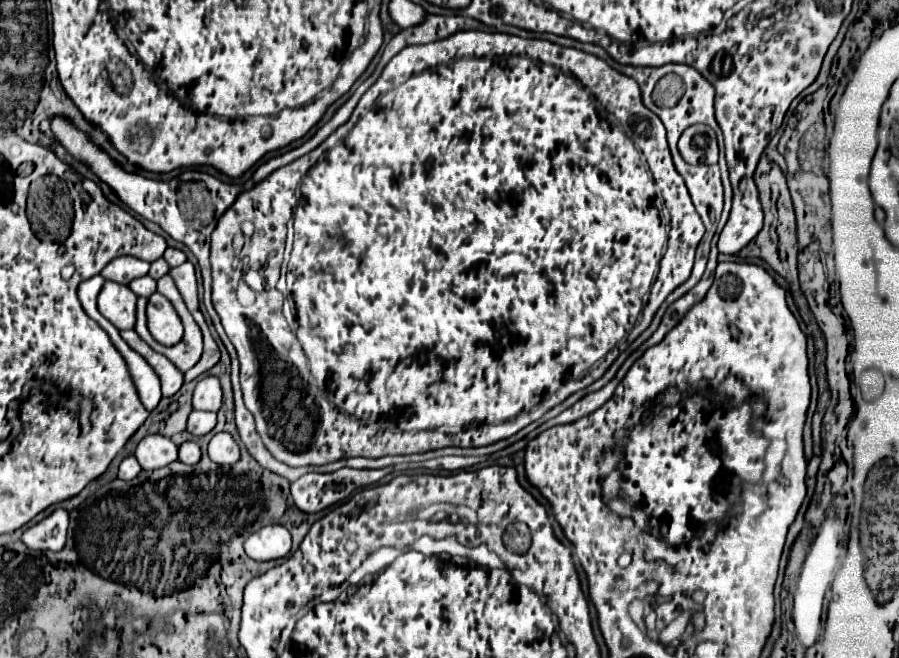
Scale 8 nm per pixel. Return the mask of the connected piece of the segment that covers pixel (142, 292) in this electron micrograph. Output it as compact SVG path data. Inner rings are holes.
M142 276L142 278L136 278L130 282L130 290L136 294L136 296L144 296L144 298L150 298L154 292L156 292L156 280L150 278L150 276Z

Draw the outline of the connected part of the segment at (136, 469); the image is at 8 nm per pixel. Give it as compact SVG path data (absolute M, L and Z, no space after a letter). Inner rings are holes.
M128 456L122 464L120 464L120 472L118 472L118 478L120 480L132 480L140 474L140 464L134 460L134 456Z

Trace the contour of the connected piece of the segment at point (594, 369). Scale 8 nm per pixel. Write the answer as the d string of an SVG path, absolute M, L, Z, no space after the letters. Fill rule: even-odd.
M466 30L434 44L406 46L388 62L378 82L362 96L358 108L344 126L310 154L272 172L266 180L236 198L236 202L222 214L212 234L212 302L240 358L244 404L256 420L256 430L264 446L276 460L288 466L322 466L350 456L382 458L394 454L424 454L446 446L488 446L516 434L550 408L564 402L576 390L598 380L612 364L602 358L624 336L628 336L642 308L646 308L646 314L640 320L640 332L646 330L664 298L688 280L694 252L702 236L704 224L700 216L696 216L686 184L674 168L666 142L666 128L660 118L642 104L636 80L616 72L598 56L576 48L564 48L548 40L524 40L510 34ZM662 210L668 212L670 222L666 222ZM302 212L306 212L304 220L300 218ZM292 216L296 236L286 282L294 301L285 299L282 310L282 294L270 278L266 280L264 290L256 294L256 302L252 306L242 306L236 300L236 282L240 280L240 274L232 268L234 250L230 248L232 236L240 230L238 224L250 220L256 232L246 236L246 244L240 252L250 256L248 266L258 262L262 270L268 270L268 266L270 270L278 270L278 262L282 262L284 254L286 225ZM650 290L652 296L648 298L648 304L644 304L644 296Z

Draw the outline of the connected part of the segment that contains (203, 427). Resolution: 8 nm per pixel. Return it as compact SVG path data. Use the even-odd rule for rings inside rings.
M192 412L188 418L188 432L194 436L204 436L216 426L216 414L214 412Z

